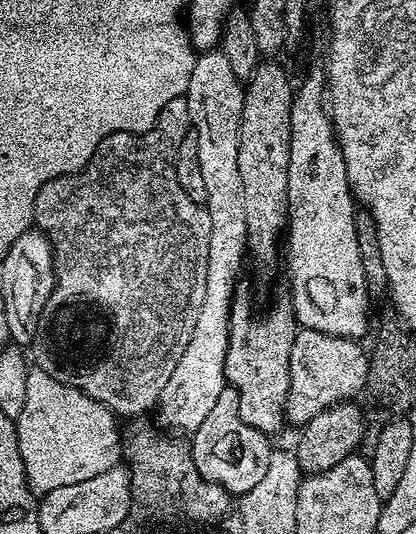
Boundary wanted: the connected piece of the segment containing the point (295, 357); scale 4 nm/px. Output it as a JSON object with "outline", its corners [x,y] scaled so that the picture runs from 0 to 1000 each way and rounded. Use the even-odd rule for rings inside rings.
{"outline":[[[728,614],[714,616],[707,652],[697,652],[697,734],[683,758],[683,779],[712,801],[726,801],[764,772],[808,758],[810,753],[832,753],[853,747],[873,732],[885,710],[885,674],[889,669],[882,654],[865,650],[868,642],[853,633],[815,633],[793,629],[784,622],[755,622]]]}

